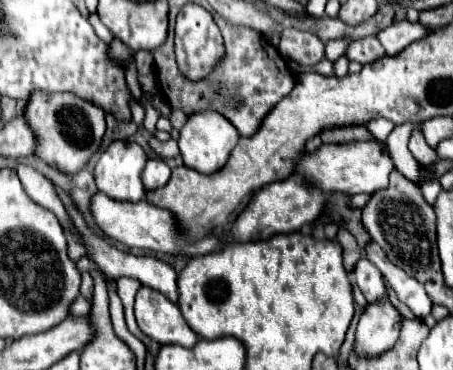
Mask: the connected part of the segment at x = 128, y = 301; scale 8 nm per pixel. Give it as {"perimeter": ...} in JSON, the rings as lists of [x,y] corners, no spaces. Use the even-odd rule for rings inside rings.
{"perimeter":[[[119,278],[119,280],[117,280],[117,292],[119,292],[119,298],[121,298],[121,302],[123,302],[124,317],[129,331],[139,338],[143,344],[149,344],[151,350],[153,350],[153,354],[157,354],[159,344],[157,344],[157,342],[151,342],[147,336],[143,336],[135,320],[135,294],[137,294],[139,286],[141,286],[141,284],[139,284],[135,278]]]}

